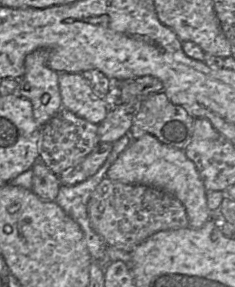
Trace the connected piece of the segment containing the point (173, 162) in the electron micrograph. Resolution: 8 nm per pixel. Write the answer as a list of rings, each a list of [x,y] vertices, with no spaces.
[[[151,134],[132,140],[108,169],[106,177],[125,184],[151,186],[173,195],[186,208],[189,227],[193,229],[201,228],[211,219],[212,212],[206,199],[207,190],[195,164],[186,156],[184,150],[164,145]]]

